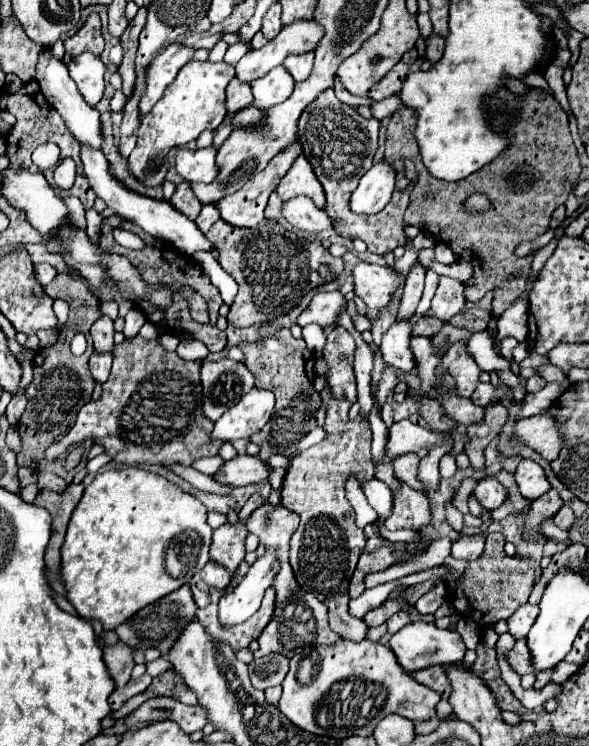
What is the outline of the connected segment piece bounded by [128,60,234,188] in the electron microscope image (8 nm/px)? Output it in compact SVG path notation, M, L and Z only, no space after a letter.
M190 60L176 76L176 80L164 90L162 98L154 104L150 114L142 118L138 128L138 142L128 156L130 174L144 186L162 186L170 170L166 160L160 160L160 152L168 154L176 146L184 146L196 140L204 130L216 130L226 118L224 90L234 78L234 66L224 62L194 62Z

